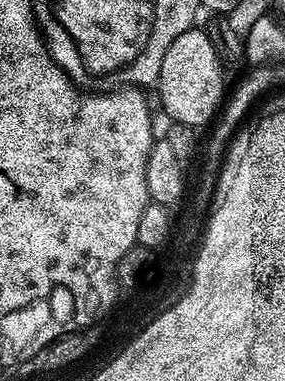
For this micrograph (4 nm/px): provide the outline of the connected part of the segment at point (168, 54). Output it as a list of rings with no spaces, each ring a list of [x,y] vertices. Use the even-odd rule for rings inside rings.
[[[193,26],[185,34],[173,38],[169,50],[165,50],[165,58],[161,58],[157,81],[159,100],[167,111],[168,121],[187,124],[196,130],[202,129],[202,124],[210,125],[225,100],[223,75],[223,63],[217,58],[217,50],[213,50],[213,42],[209,42],[202,27]]]

